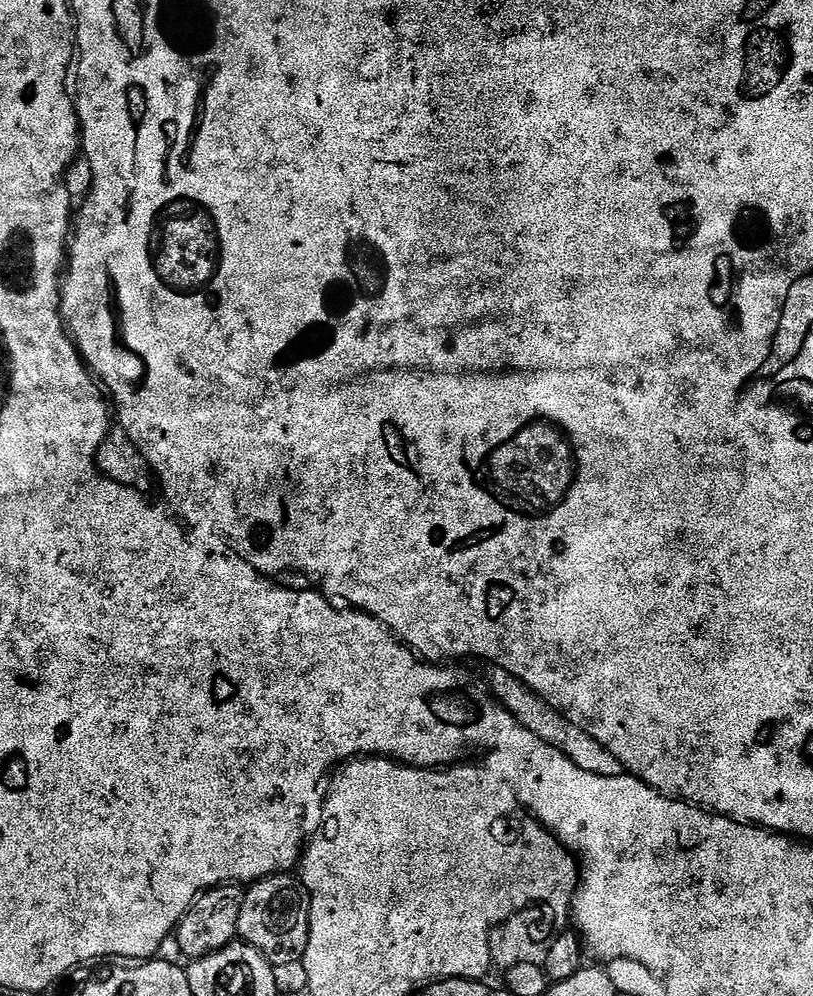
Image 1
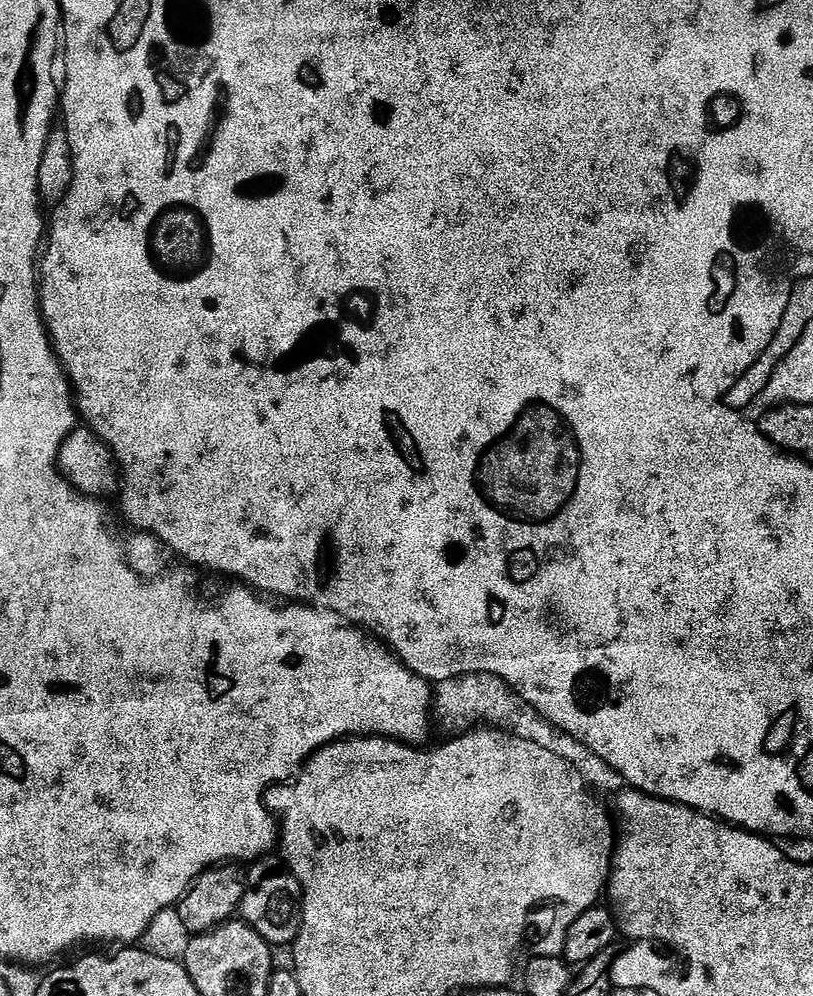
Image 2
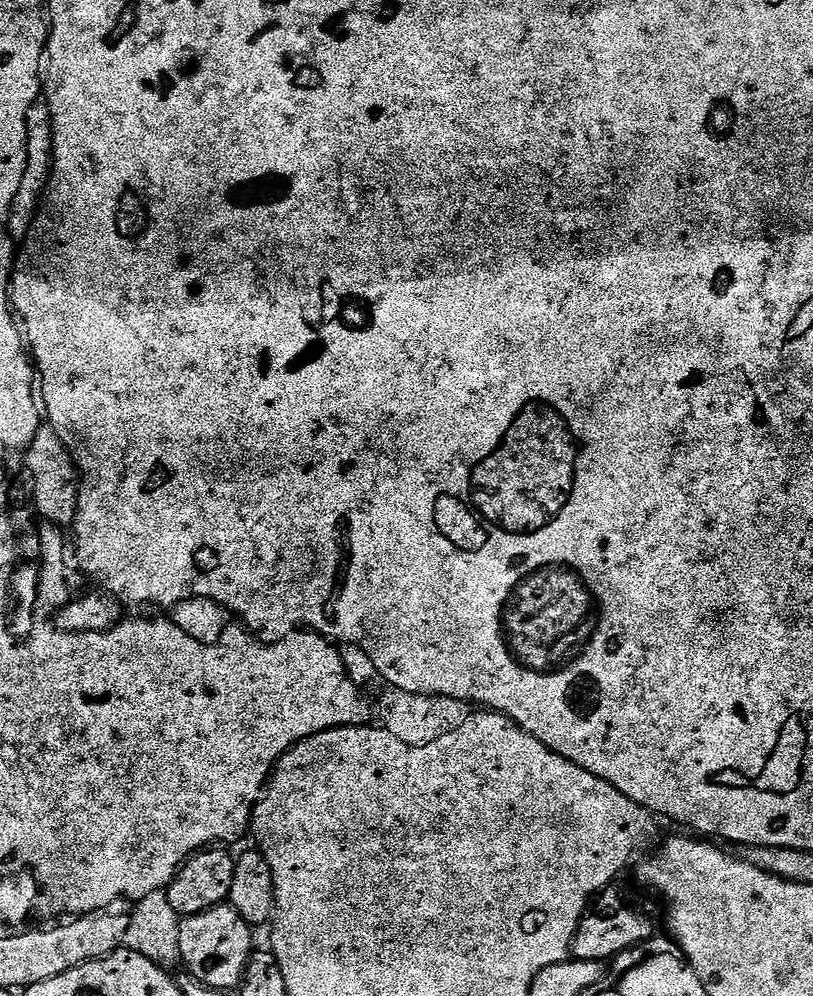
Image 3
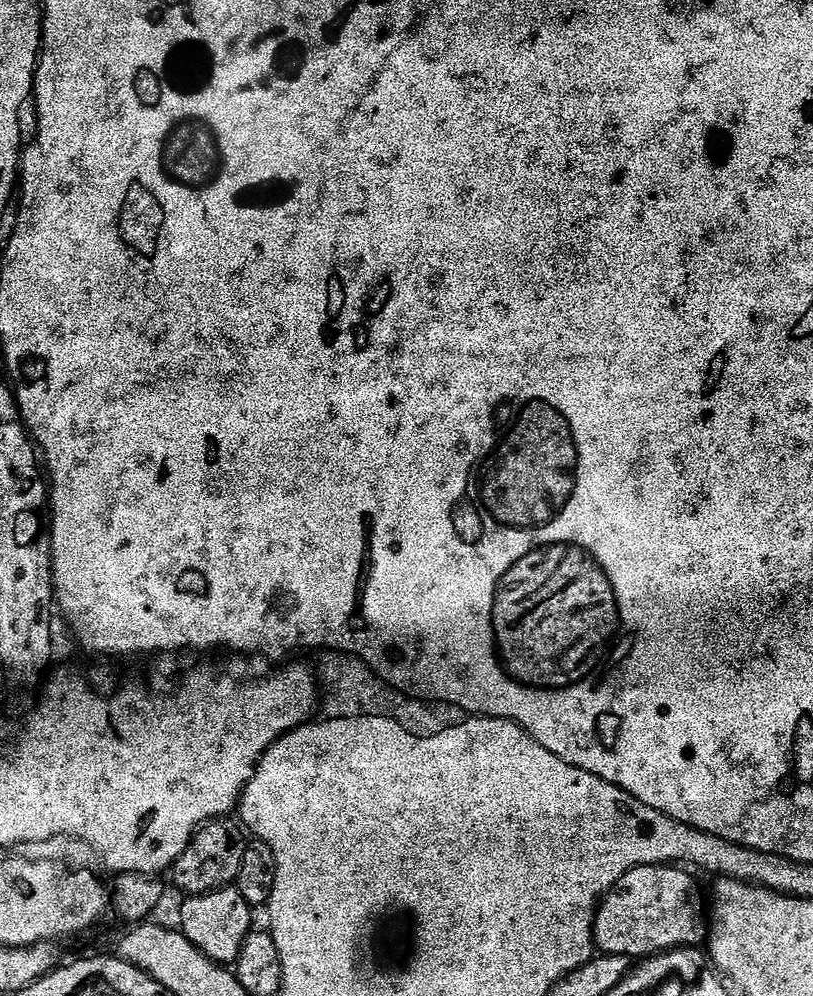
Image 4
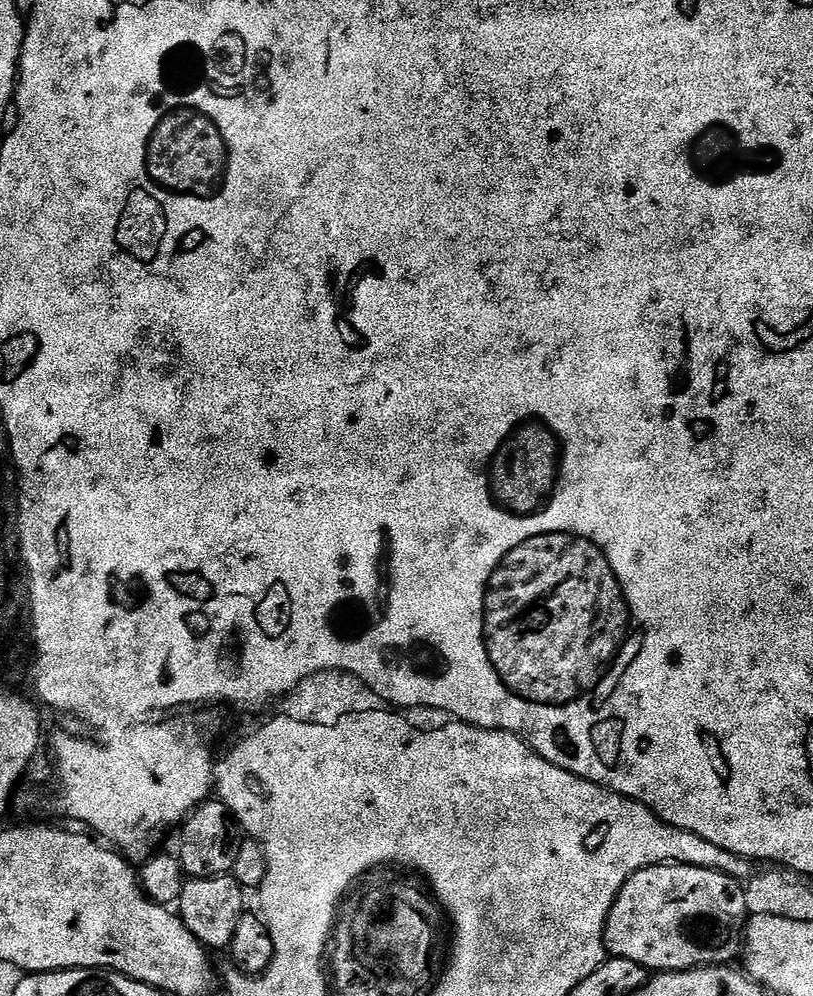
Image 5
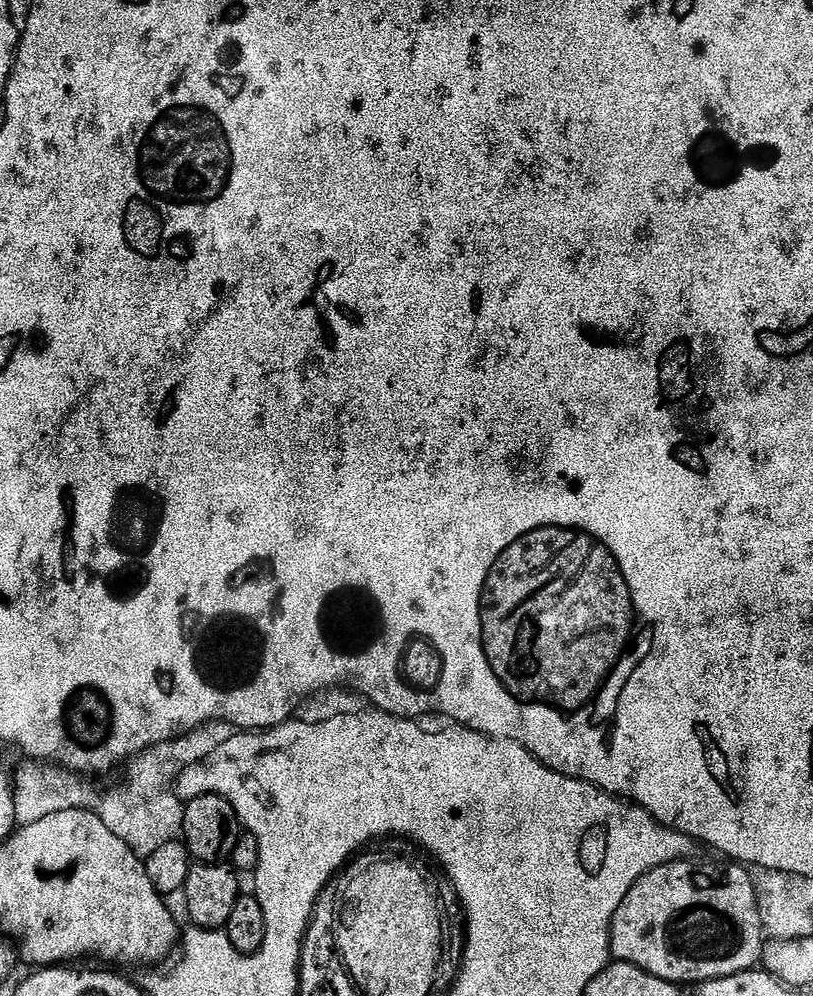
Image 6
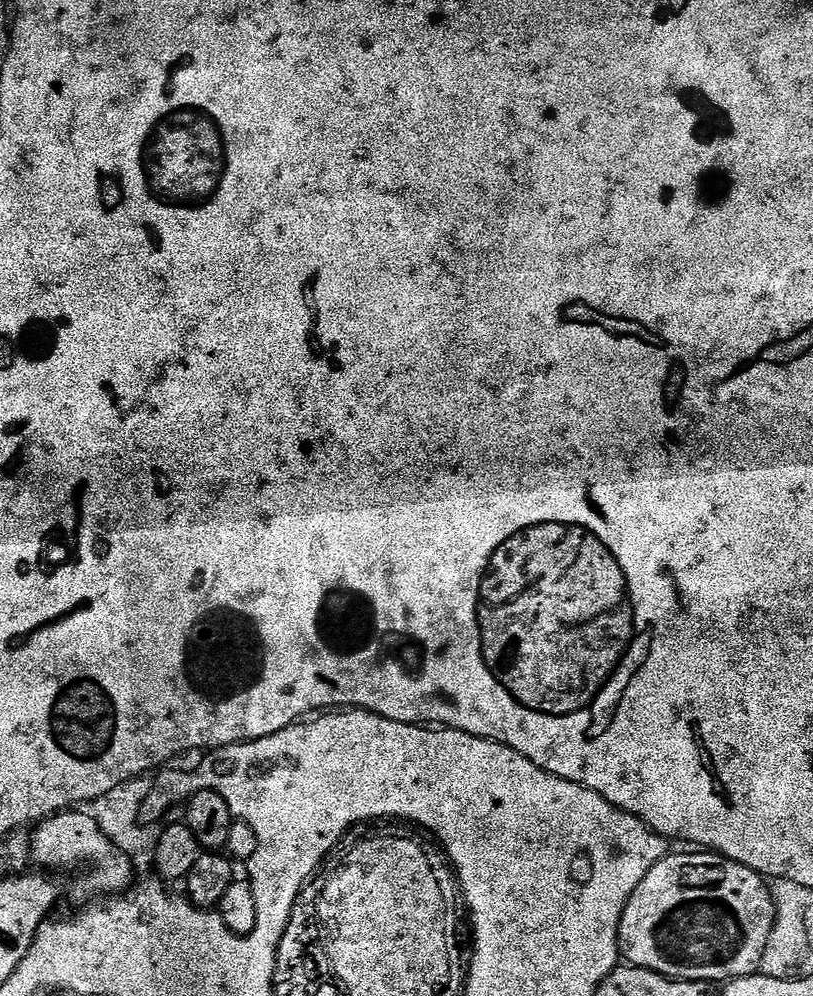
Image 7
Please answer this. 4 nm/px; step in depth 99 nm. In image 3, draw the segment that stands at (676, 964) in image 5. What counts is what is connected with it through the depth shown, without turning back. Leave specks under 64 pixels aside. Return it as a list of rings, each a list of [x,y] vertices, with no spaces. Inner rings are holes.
[[[609,886],[605,888],[603,892],[599,893],[595,903],[589,907],[572,943],[572,956],[575,957],[575,959],[608,962],[616,957],[619,952],[625,952],[627,948],[636,948],[657,935],[656,924],[652,921],[651,914],[643,912],[622,889],[616,887],[617,886]]]

